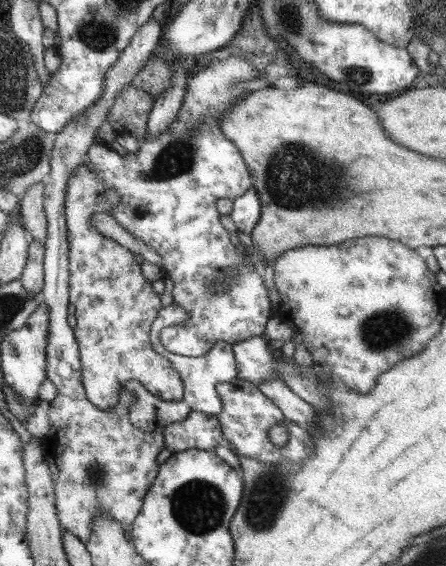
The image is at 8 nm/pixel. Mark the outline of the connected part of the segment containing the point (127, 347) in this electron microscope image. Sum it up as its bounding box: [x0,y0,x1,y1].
[66,162,184,410]

